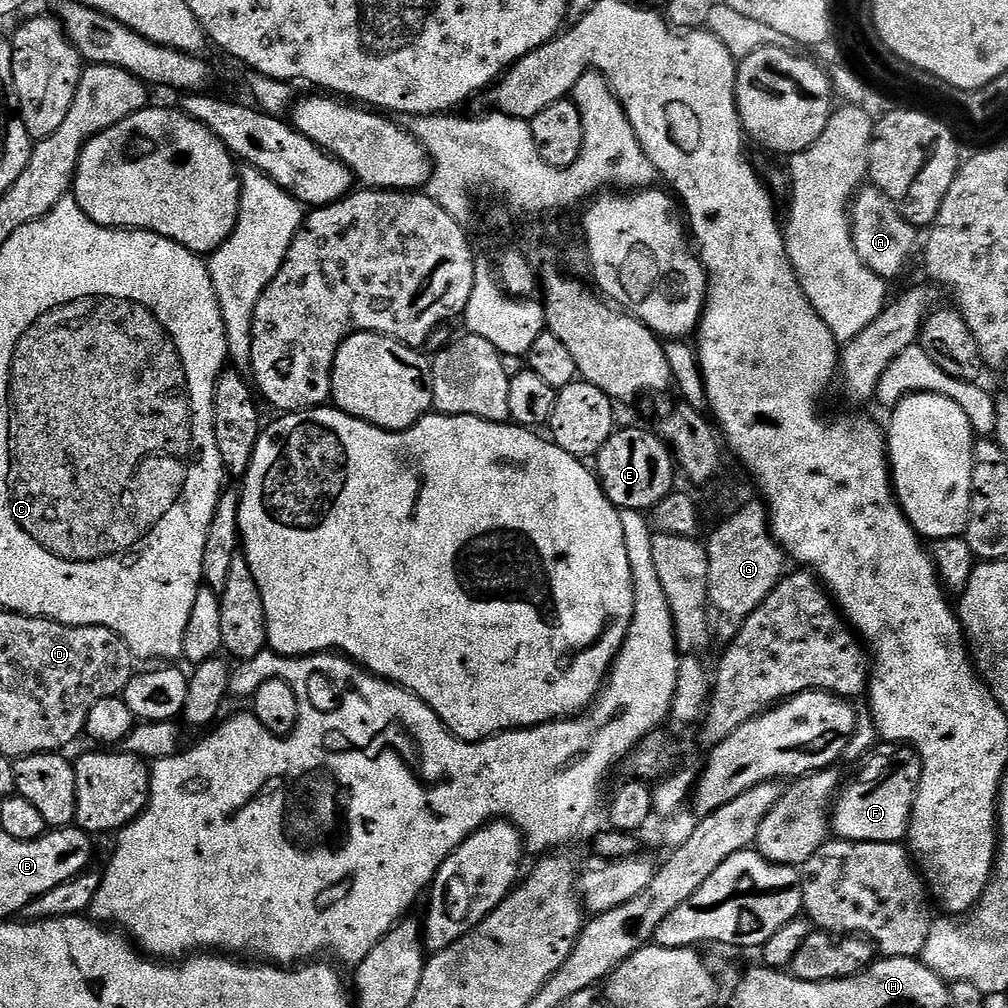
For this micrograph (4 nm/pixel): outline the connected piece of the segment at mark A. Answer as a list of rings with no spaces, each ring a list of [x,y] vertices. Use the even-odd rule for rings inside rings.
[[[861,187],[860,191],[852,197],[850,219],[854,250],[858,250],[858,258],[862,258],[865,269],[878,274],[881,281],[884,282],[902,275],[908,259],[915,252],[917,255],[918,252],[918,244],[916,248],[917,229],[913,225],[907,224],[902,218],[902,214],[898,214],[898,210],[890,202],[890,198],[886,198],[886,194],[882,194],[882,190],[877,188]]]

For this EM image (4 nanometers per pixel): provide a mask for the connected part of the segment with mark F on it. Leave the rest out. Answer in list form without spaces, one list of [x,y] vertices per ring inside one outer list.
[[[911,746],[893,748],[896,748],[893,752],[877,751],[869,755],[859,769],[860,780],[849,788],[848,785],[841,787],[830,813],[831,831],[839,839],[898,844],[907,837],[916,792],[920,789],[922,762]]]

